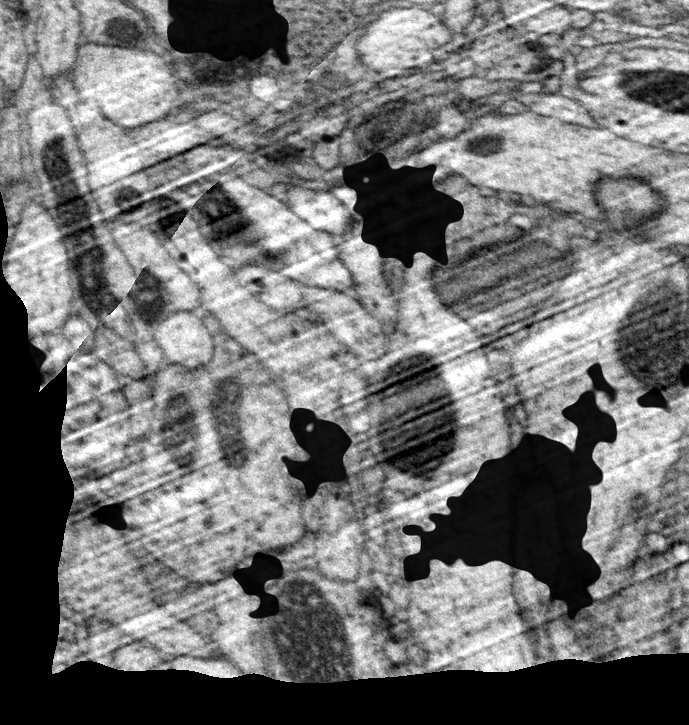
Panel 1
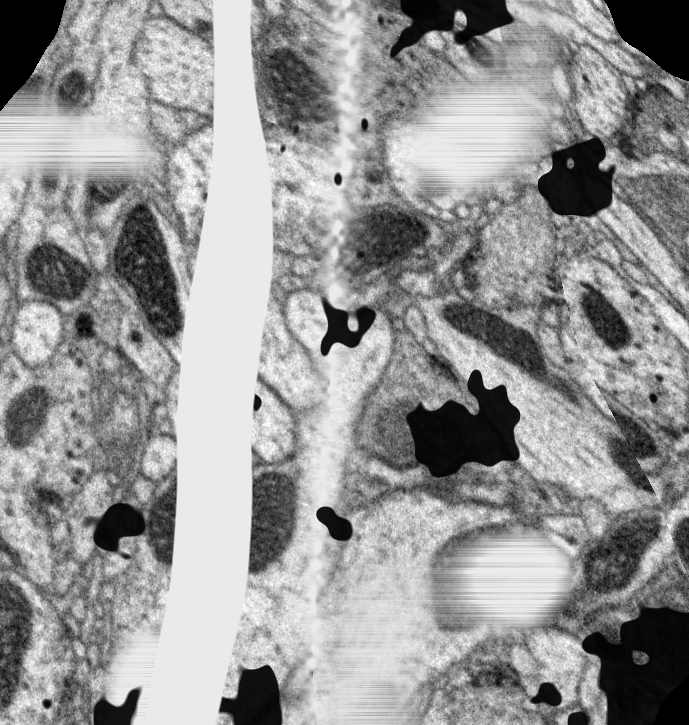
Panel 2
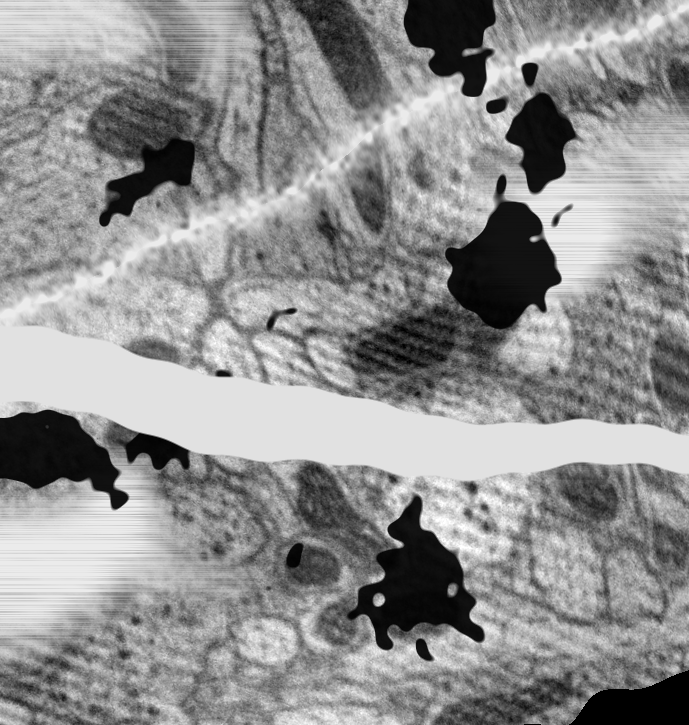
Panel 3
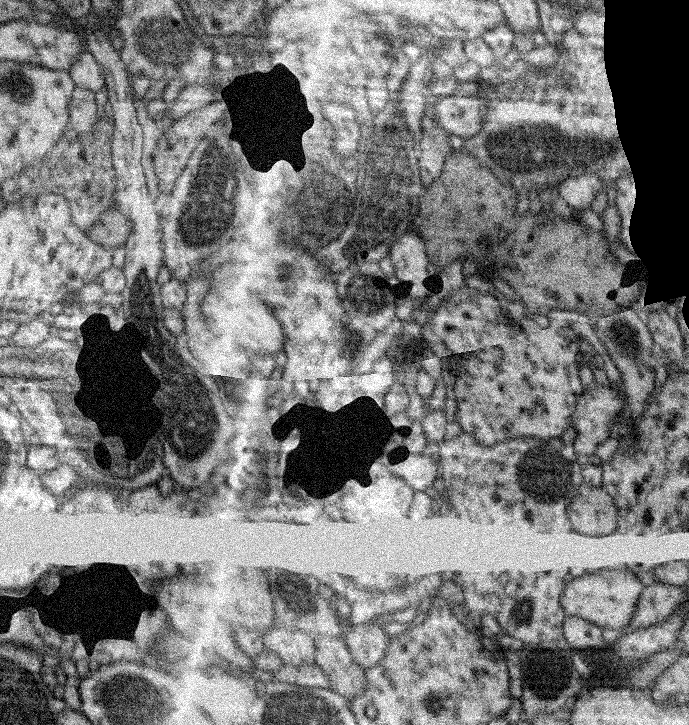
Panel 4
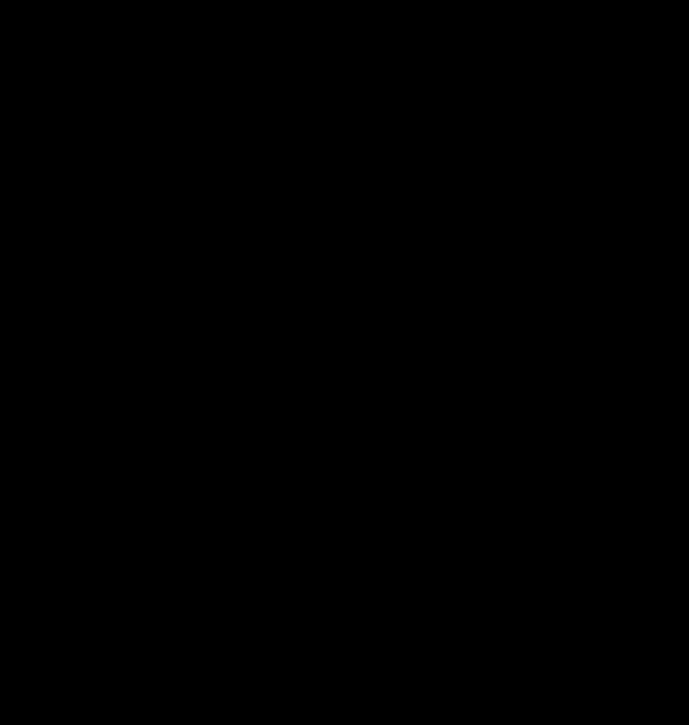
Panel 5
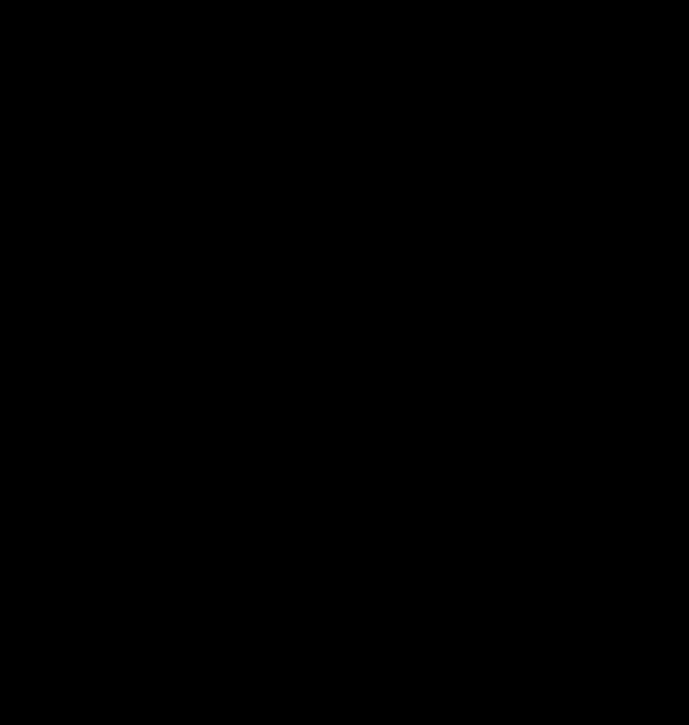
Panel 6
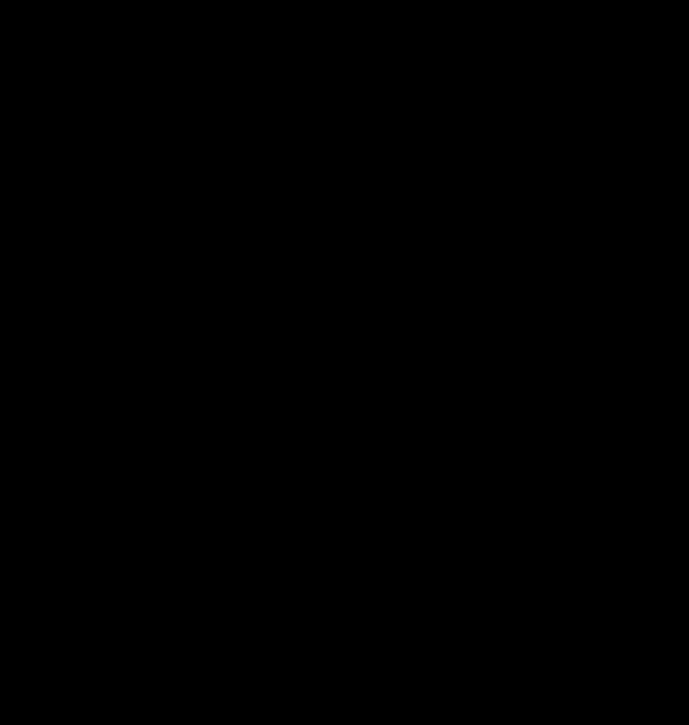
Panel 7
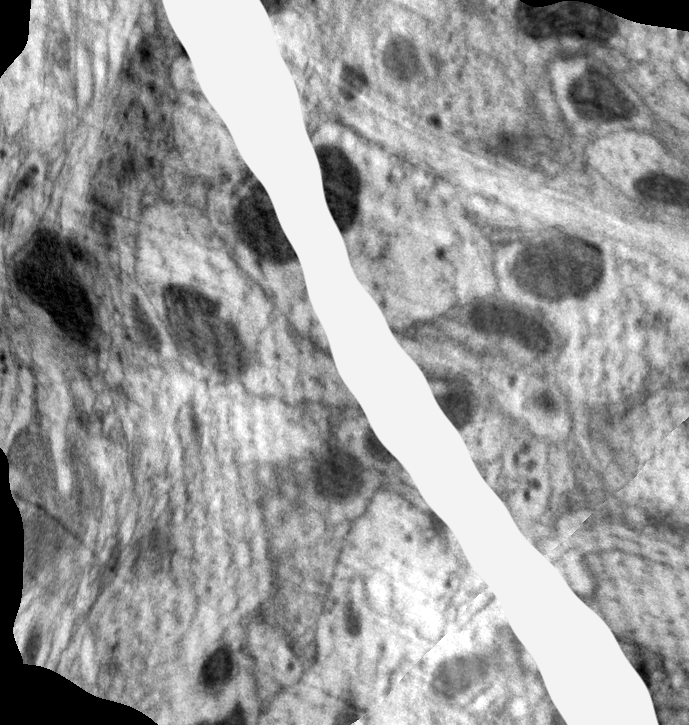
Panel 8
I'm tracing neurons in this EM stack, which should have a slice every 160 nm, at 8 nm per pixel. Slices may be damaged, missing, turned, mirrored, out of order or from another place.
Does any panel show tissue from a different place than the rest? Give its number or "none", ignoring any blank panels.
4

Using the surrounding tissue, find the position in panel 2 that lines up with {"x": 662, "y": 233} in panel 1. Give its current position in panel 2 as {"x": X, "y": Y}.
{"x": 547, "y": 477}

